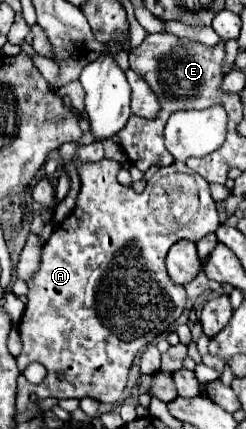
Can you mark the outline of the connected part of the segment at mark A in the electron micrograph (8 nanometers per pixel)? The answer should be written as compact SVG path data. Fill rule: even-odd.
M110 159L80 165L82 187L76 199L76 207L42 247L40 267L28 279L28 303L20 319L22 353L16 357L20 369L16 395L18 411L38 409L38 405L30 403L32 393L36 393L38 399L92 397L100 403L116 403L126 387L134 357L154 339L158 339L158 335L164 333L186 307L184 287L174 285L166 273L164 259L168 249L180 239L192 239L196 243L220 227L216 203L210 197L210 185L198 173L190 171L184 163L174 163L170 167L158 169L142 193L136 193L132 187L118 183L120 167L118 162ZM178 173L190 173L194 177L196 199L178 199ZM34 361L42 363L48 371L40 385L28 383L22 375L24 369ZM58 373L64 375L62 381L56 379Z

